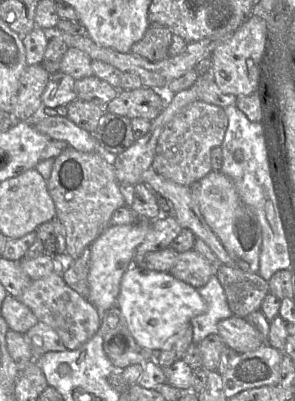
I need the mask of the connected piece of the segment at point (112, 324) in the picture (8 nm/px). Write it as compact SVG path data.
M117 305L101 313L101 325L99 333L103 338L103 349L112 365L117 370L123 370L134 364L144 364L149 360L154 360L157 352L152 352L141 347L129 332L125 319Z

